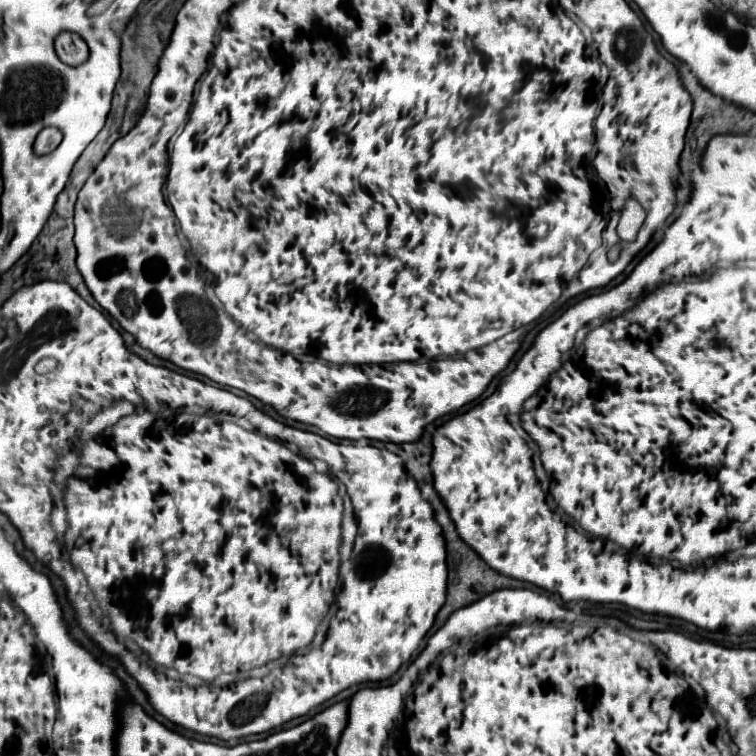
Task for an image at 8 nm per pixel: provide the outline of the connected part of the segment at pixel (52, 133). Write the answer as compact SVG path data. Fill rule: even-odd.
M46 127L38 133L36 143L34 143L34 153L36 155L46 155L54 151L62 143L62 131L56 127Z

